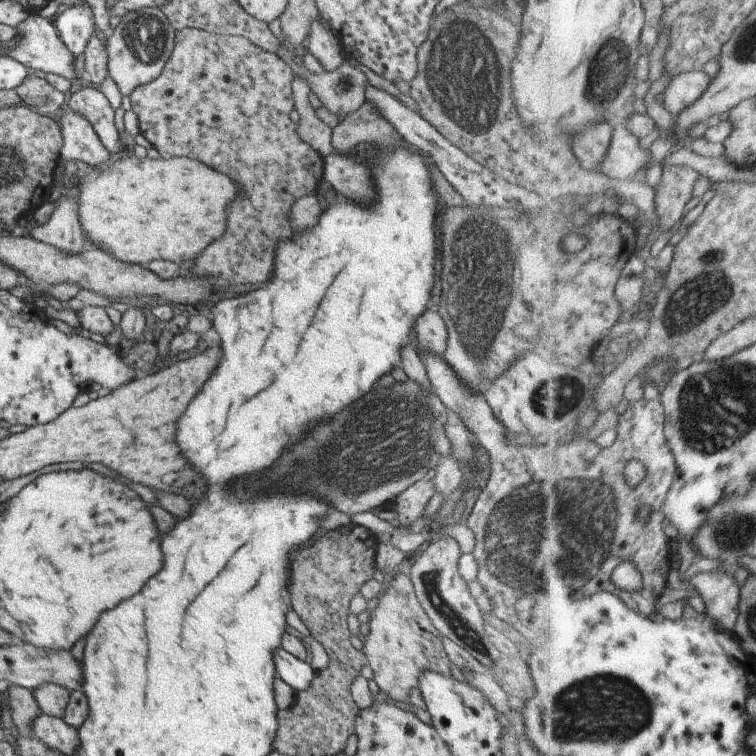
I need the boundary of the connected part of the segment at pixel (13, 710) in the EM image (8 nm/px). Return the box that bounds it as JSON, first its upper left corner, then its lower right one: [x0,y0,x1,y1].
[3,685,42,737]

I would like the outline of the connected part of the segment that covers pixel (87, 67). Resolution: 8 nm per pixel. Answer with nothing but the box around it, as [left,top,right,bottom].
[84,35,108,86]

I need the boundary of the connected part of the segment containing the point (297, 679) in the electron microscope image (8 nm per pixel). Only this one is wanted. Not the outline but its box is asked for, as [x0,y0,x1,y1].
[274,648,317,691]

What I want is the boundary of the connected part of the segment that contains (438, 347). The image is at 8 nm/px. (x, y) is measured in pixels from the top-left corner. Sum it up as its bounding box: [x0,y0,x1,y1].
[414,310,448,358]

